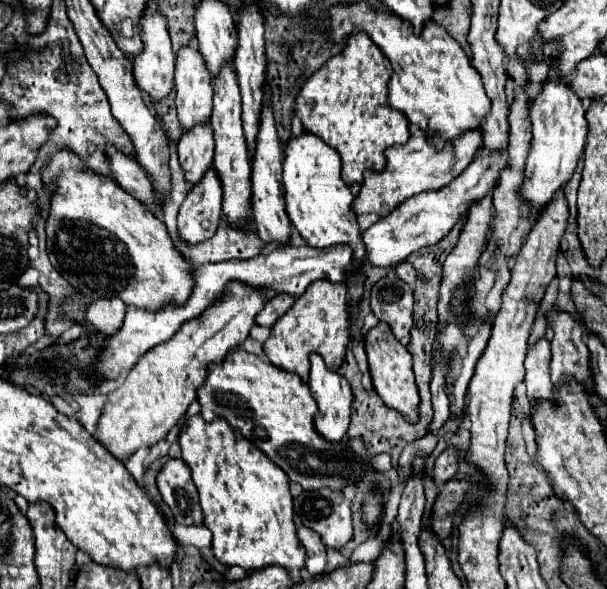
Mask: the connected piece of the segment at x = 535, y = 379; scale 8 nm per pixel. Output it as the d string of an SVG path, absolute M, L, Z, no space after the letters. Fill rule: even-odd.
M541 338L529 346L525 358L525 370L527 370L525 384L527 384L527 396L533 404L537 402L537 396L549 398L553 392L553 384L549 380L549 362L551 362L551 348L547 338Z

